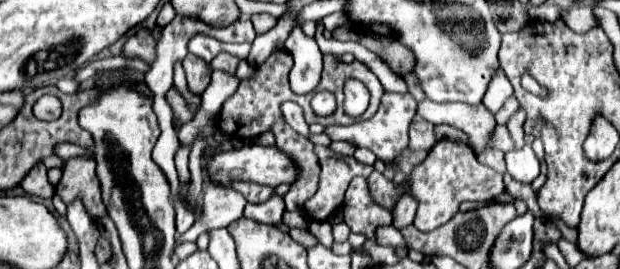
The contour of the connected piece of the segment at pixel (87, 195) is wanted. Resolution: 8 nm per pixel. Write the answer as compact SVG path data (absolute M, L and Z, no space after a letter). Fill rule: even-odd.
M91 154L73 156L67 160L67 168L57 186L57 194L63 198L63 202L71 202L75 196L81 196L87 212L93 218L101 218L107 214L101 202L101 188Z

